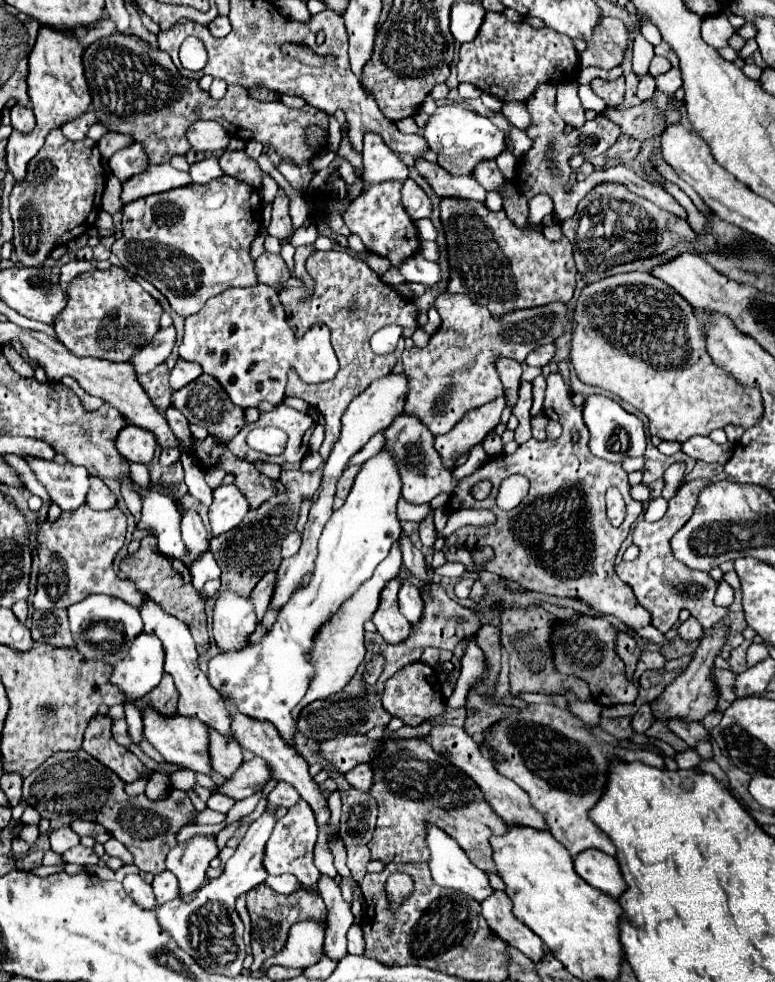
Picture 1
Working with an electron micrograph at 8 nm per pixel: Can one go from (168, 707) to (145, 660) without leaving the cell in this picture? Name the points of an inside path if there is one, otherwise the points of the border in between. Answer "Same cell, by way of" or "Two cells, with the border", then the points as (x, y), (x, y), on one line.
Two cells, with the border (135, 704), (148, 695), (148, 693), (155, 690), (156, 687), (159, 687), (165, 672)

